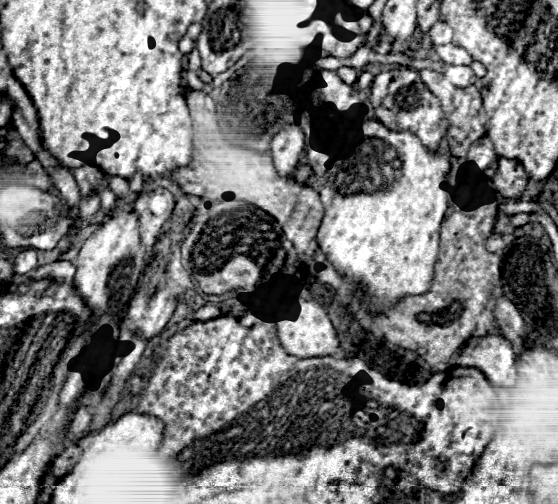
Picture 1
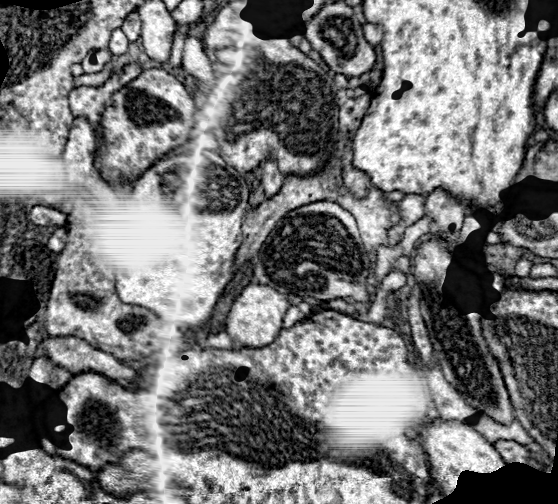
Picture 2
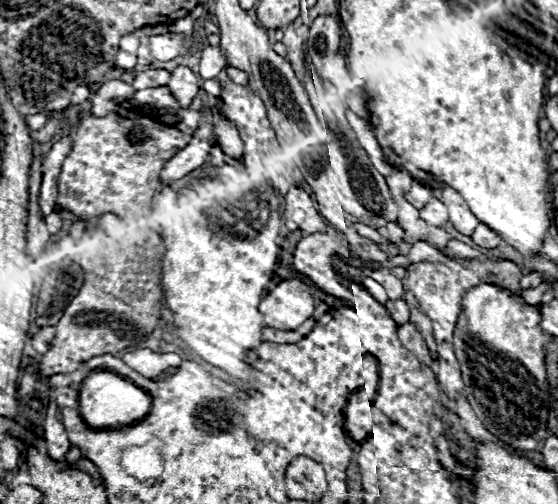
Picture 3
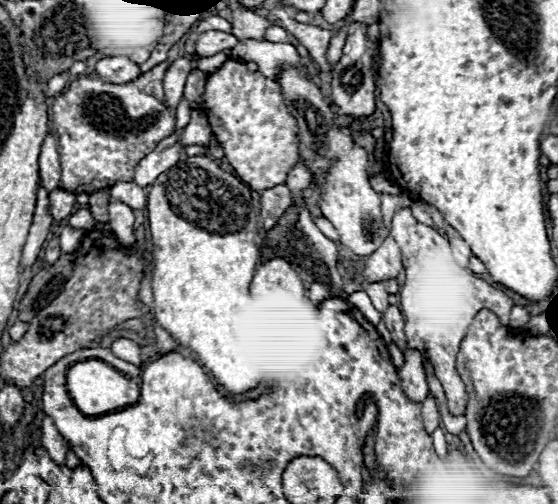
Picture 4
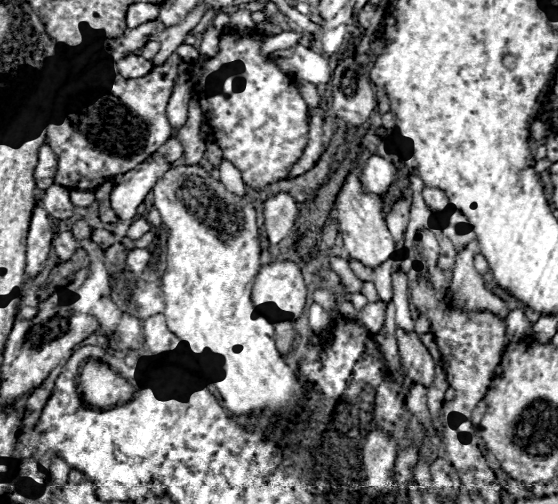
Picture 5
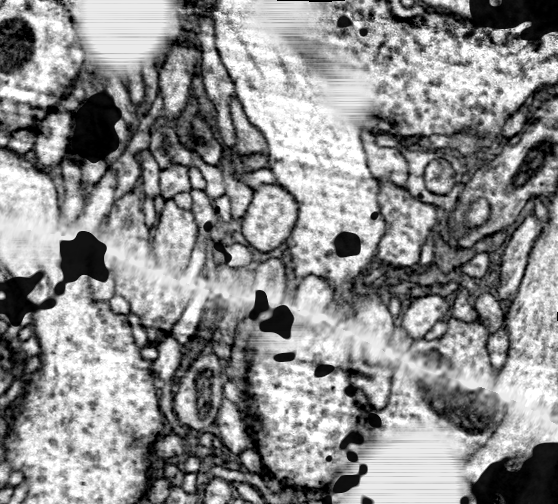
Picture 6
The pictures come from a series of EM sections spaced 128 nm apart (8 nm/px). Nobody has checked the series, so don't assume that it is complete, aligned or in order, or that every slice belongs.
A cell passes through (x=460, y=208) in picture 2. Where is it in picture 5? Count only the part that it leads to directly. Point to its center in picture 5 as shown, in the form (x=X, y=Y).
(x=468, y=287)

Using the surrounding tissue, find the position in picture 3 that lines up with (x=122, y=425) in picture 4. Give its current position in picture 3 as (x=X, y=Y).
(x=134, y=429)

